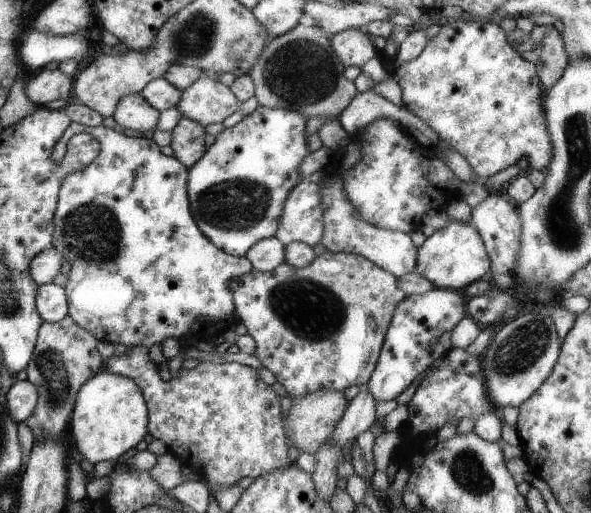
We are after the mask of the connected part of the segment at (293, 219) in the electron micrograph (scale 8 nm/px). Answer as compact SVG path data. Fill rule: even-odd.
M300 180L289 192L273 235L280 243L302 242L311 248L323 232L323 207L316 183Z

